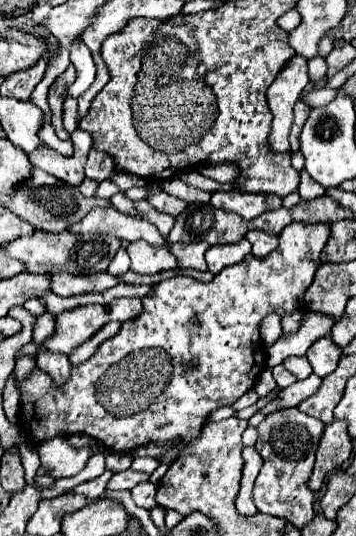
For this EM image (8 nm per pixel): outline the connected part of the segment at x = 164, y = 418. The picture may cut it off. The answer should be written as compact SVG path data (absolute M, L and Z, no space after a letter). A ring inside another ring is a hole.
M291 223L279 233L279 239L281 239L279 247L267 257L259 259L249 253L241 263L223 269L209 283L201 283L191 277L171 277L157 283L153 293L143 299L143 313L137 319L123 323L121 331L113 339L105 341L89 361L85 361L83 365L75 365L71 369L69 383L65 383L63 387L55 387L43 371L35 369L29 375L29 379L19 385L21 389L19 425L39 443L55 435L83 433L97 439L101 445L105 445L109 451L115 453L129 453L147 443L167 443L167 465L169 465L175 457L179 457L179 451L183 451L183 447L187 447L189 441L199 439L207 417L215 409L233 405L245 391L249 391L255 385L259 373L265 369L265 349L263 349L265 343L261 343L259 339L261 321L269 313L277 313L279 317L283 317L299 309L299 299L303 303L303 295L307 287L313 283L315 271L319 267L319 255L329 239L329 225ZM193 315L199 319L199 325L193 323ZM153 347L165 349L167 355L171 355L171 363L175 363L175 375L171 383L165 387L163 395L159 395L159 399L155 399L145 411L139 411L139 415L127 415L123 419L107 415L107 411L99 407L99 399L95 399L95 383L101 379L103 371L107 371L111 363L119 363L119 359L123 359L123 355L129 355L131 351L153 349Z

